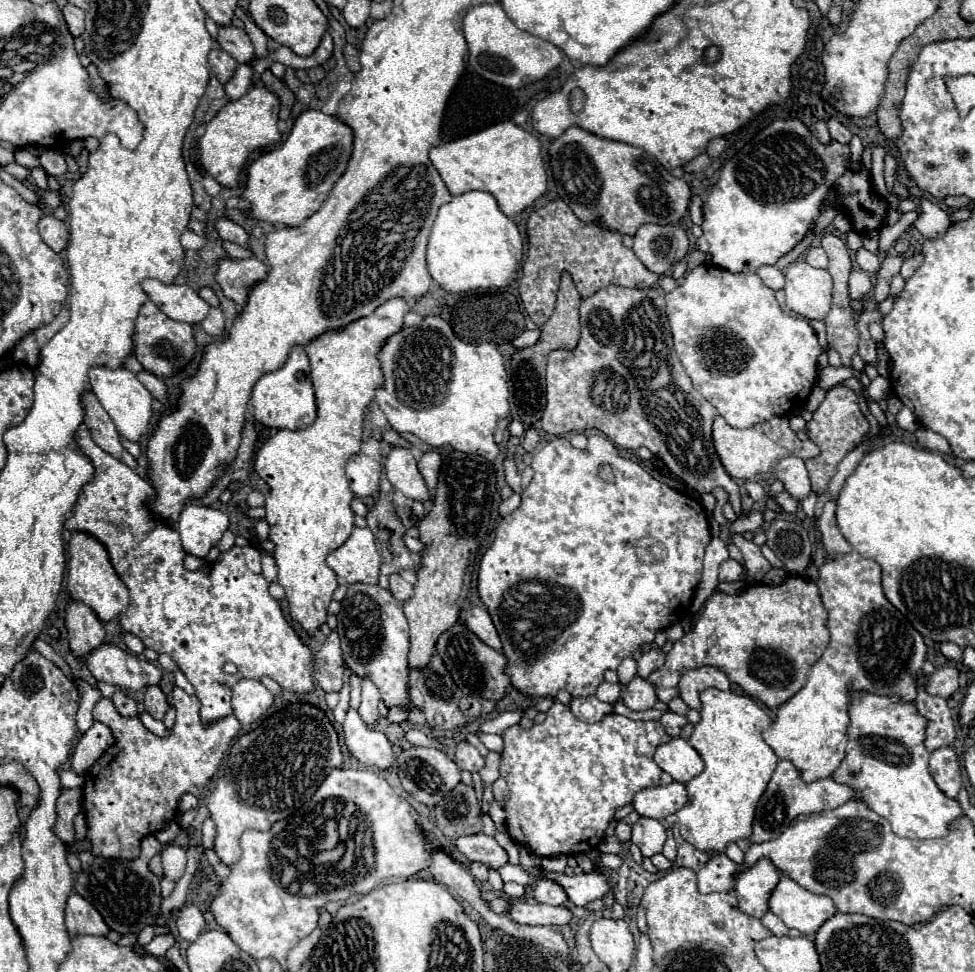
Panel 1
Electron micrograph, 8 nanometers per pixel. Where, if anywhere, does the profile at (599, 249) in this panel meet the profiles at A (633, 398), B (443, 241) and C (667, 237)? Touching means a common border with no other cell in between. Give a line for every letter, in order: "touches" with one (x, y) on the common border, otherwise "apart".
A: touches (621, 286)
B: touches (520, 267)
C: touches (643, 263)

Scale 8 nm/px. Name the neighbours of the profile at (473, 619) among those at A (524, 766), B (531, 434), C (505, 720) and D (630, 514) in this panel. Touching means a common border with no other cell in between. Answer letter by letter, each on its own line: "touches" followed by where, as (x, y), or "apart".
A: apart
B: apart
C: apart
D: touches (495, 627)

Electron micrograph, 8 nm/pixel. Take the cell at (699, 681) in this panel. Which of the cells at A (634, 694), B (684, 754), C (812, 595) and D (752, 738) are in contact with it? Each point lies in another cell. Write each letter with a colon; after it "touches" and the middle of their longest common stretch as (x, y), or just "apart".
A: apart
B: apart
C: touches (698, 668)
D: touches (710, 688)

